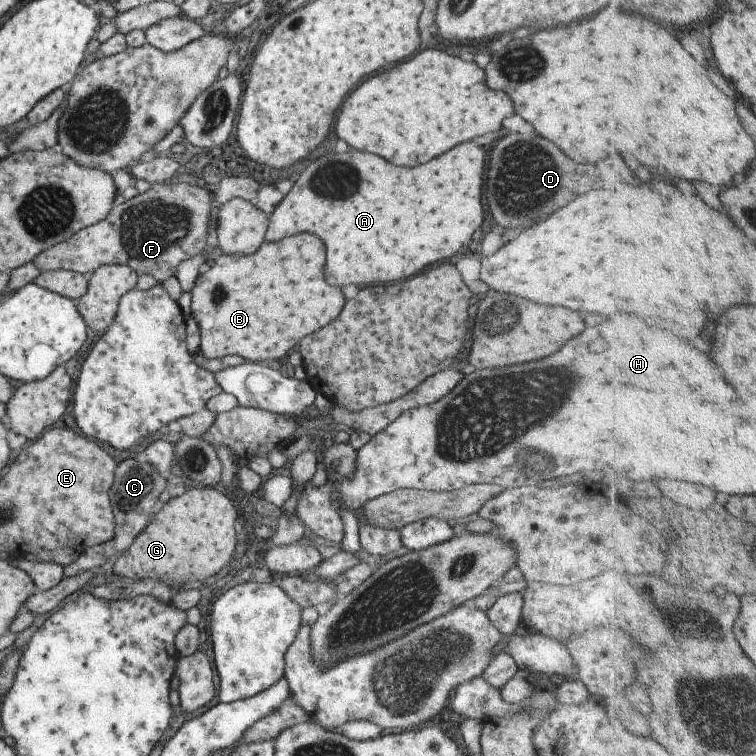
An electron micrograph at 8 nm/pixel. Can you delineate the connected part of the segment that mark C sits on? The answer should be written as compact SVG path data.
M142 457L135 460L123 460L116 464L114 468L113 482L111 483L108 497L114 516L113 536L105 542L95 546L78 551L78 556L66 567L63 567L65 576L76 575L85 571L94 572L99 566L103 566L109 556L115 556L117 552L124 551L133 539L143 530L149 514L155 512L162 505L158 501L158 496L165 488L165 477L160 475L147 461Z

